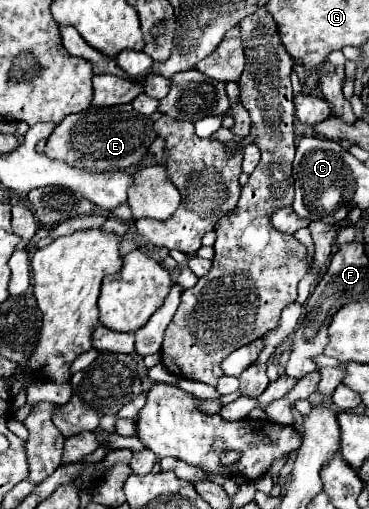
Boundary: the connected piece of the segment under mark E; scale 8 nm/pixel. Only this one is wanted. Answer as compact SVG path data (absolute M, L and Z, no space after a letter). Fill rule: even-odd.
M113 105L113 107L89 107L87 111L73 113L65 117L55 131L49 135L45 145L45 155L69 161L69 165L109 169L109 167L131 167L141 161L149 145L155 141L157 133L153 121L147 115L141 115L133 105Z

